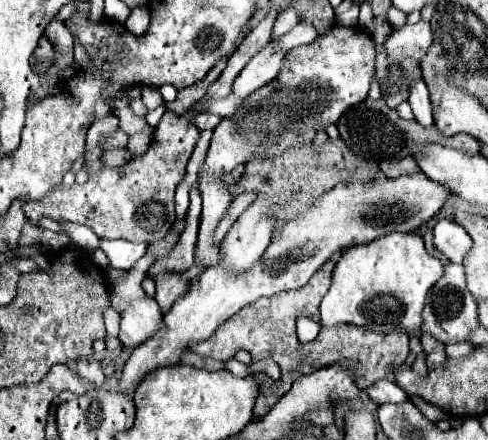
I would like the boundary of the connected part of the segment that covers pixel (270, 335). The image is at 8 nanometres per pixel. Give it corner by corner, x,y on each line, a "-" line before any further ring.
319,270
299,290
283,292
271,298
259,298
257,302
241,308
227,322
223,322
223,326
219,326
209,340
191,346
191,350
221,362
229,360
237,350
247,350
251,354
251,362
259,362
263,358
275,360
283,372
283,378
279,382
271,380
265,374
253,374
253,380
257,382
259,388
259,396
255,402
255,416
265,416
271,410
271,406
277,404
277,400
291,388
293,380
297,380
303,374
311,374
311,368
323,368
325,358
381,358
385,354
385,336
373,330
363,330
359,326
343,324
335,328
321,328
319,336
313,342
301,344
297,340
295,320
299,316
307,316
319,322
319,302
329,290
329,284
331,284
331,274

